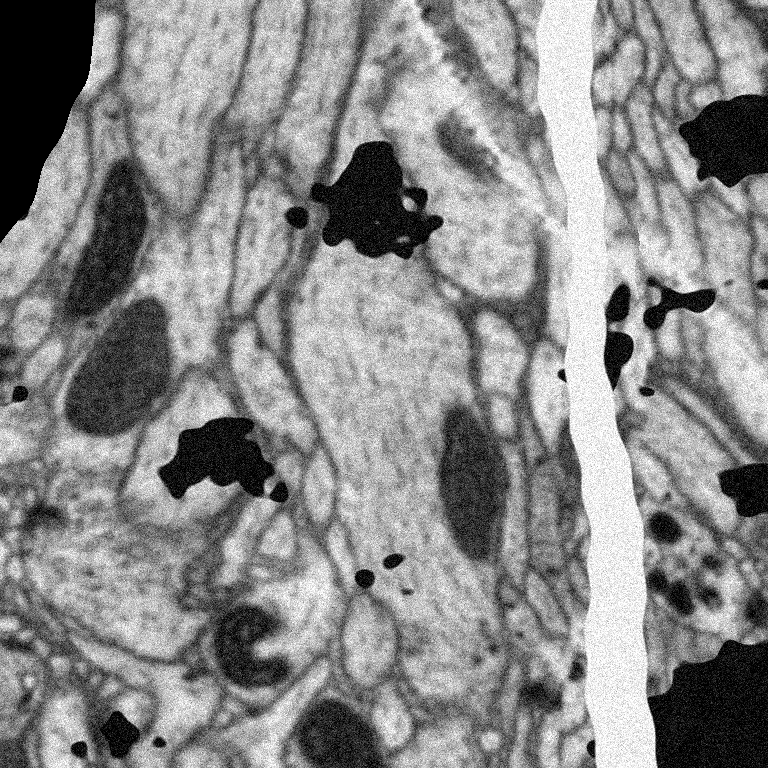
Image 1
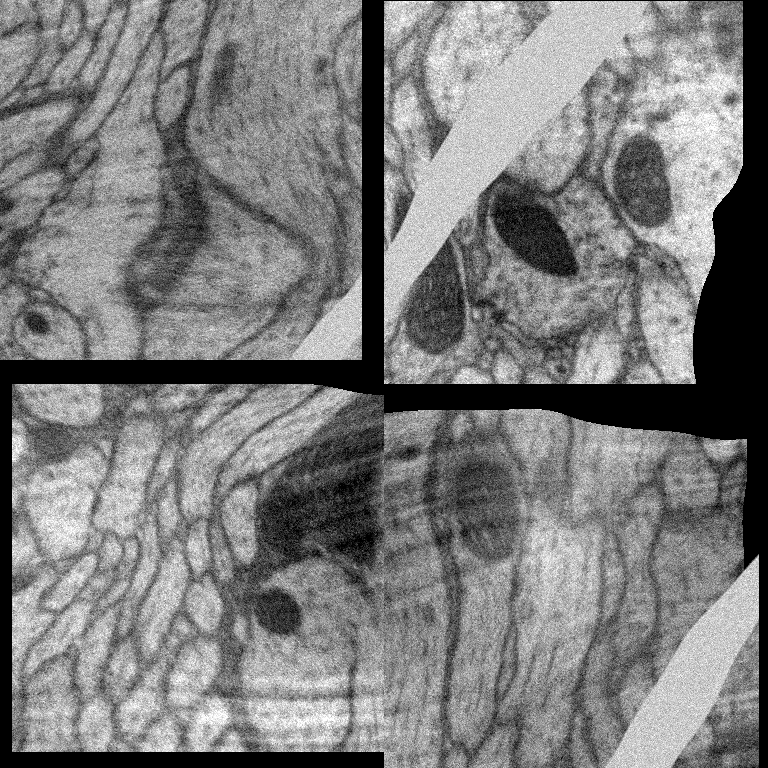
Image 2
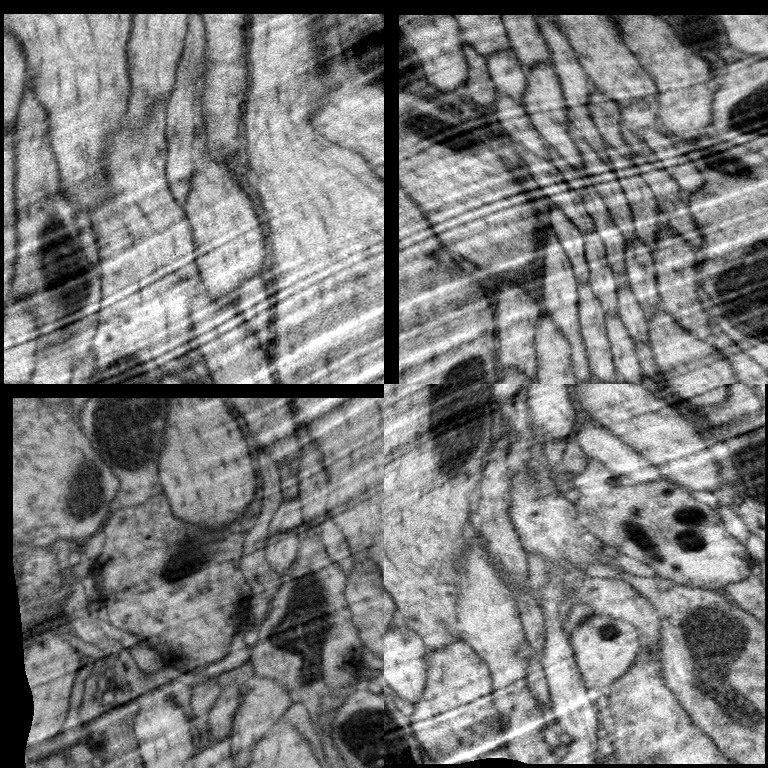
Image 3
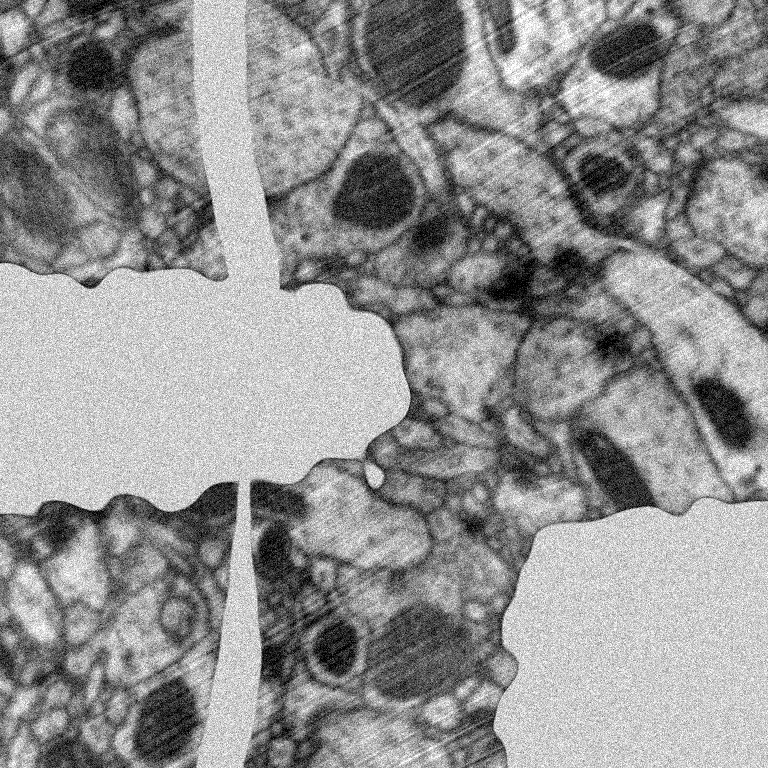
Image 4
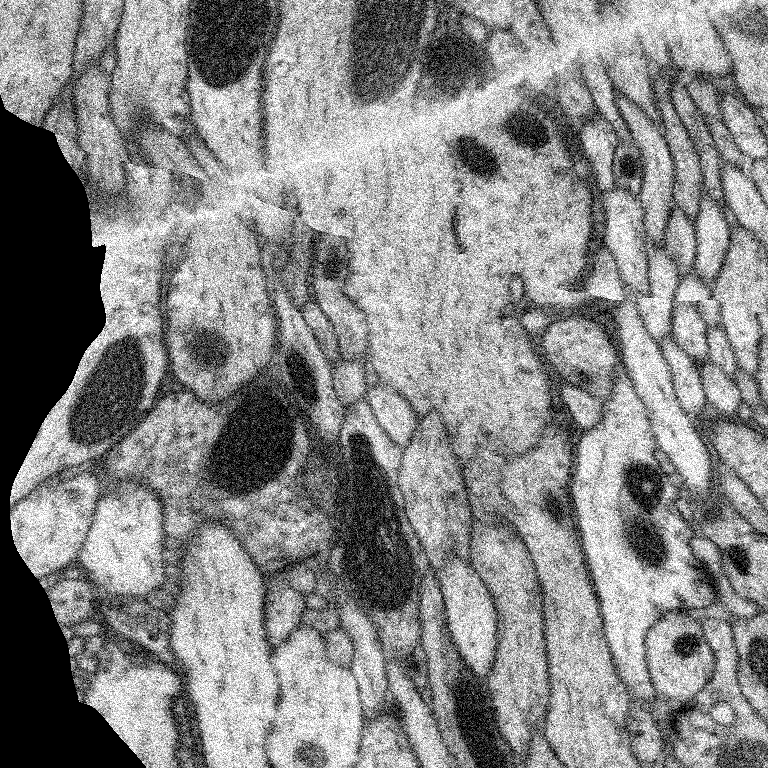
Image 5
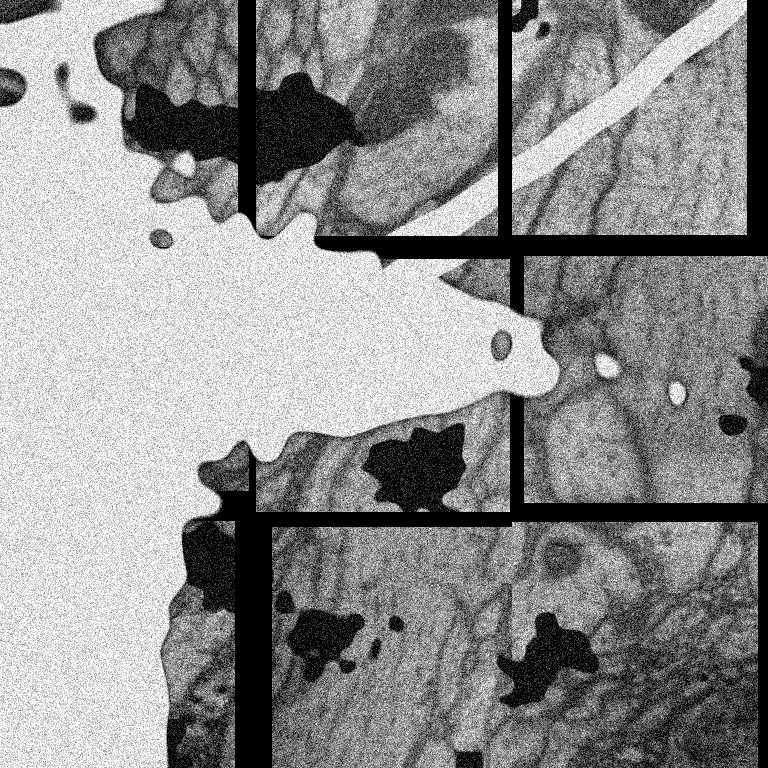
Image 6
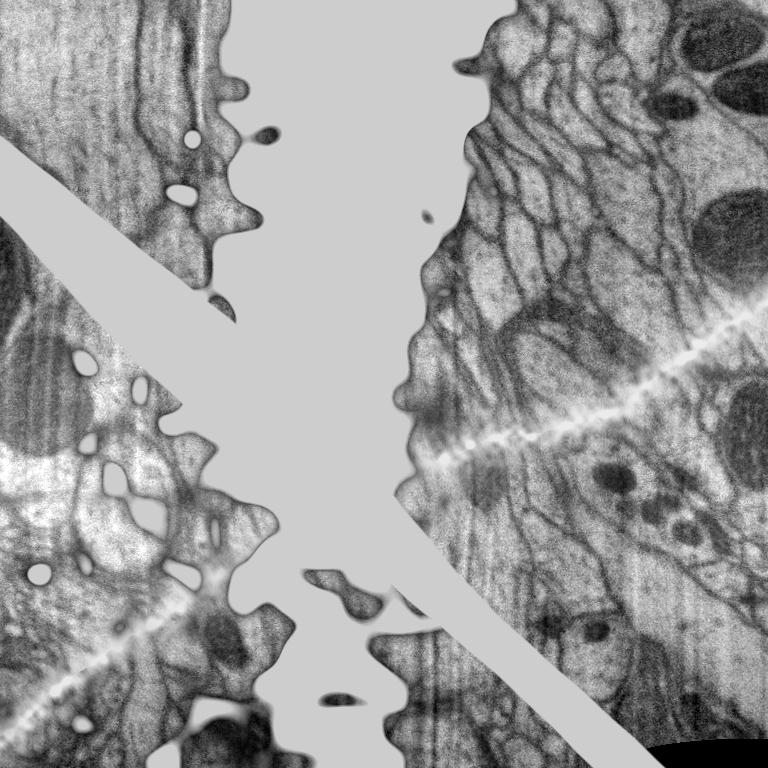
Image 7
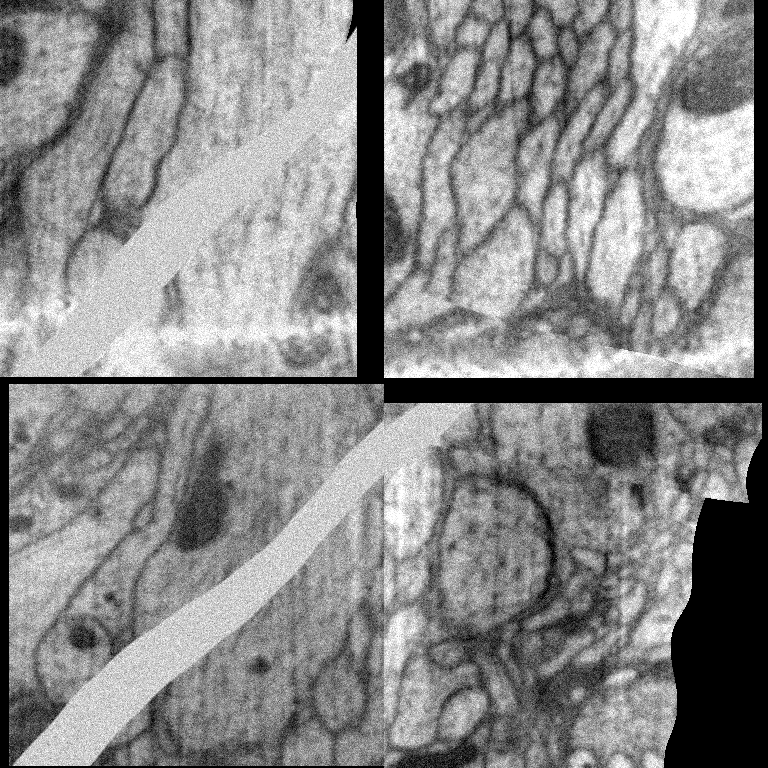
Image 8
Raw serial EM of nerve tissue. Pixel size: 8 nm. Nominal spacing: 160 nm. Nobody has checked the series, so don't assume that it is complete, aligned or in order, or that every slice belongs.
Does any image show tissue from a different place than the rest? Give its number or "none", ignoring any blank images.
4

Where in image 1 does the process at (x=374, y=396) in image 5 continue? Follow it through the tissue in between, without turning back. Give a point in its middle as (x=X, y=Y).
(x=336, y=540)

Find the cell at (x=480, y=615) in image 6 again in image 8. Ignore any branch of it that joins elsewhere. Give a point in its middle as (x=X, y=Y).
(x=413, y=576)

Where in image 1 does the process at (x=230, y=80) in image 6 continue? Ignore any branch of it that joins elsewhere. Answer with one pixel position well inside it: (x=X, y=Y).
(x=638, y=111)

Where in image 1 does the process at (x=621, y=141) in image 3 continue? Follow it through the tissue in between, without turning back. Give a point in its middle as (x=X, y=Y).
(x=663, y=96)

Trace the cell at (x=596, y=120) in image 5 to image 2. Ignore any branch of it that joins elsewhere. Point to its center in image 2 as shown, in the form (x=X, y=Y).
(x=204, y=606)

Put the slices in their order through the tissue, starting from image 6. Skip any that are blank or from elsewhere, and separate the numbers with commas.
6, 8, 7, 1, 3, 2, 5

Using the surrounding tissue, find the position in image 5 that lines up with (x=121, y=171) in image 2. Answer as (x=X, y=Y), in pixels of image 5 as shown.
(x=615, y=461)

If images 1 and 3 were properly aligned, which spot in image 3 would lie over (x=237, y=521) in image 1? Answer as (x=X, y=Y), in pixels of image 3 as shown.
(x=253, y=562)

